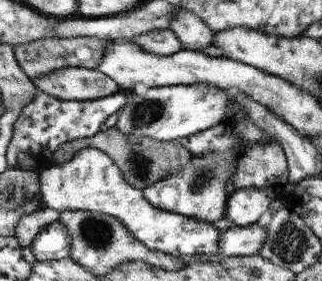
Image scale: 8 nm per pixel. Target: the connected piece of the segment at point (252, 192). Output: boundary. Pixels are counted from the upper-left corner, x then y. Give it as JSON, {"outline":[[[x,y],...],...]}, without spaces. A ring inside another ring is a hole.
{"outline":[[[248,187],[234,189],[228,195],[227,219],[235,226],[253,225],[266,217],[271,199],[266,189]]]}

